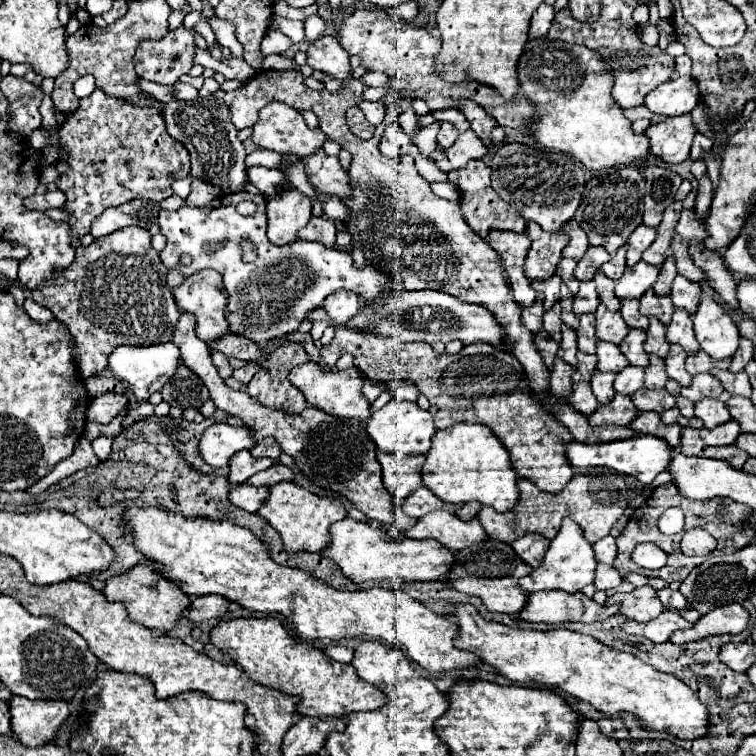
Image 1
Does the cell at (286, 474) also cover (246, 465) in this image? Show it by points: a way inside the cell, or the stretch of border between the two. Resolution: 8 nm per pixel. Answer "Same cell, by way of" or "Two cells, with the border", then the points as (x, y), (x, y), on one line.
Two cells, with the border (245, 484), (256, 473), (266, 471), (266, 469), (279, 462)

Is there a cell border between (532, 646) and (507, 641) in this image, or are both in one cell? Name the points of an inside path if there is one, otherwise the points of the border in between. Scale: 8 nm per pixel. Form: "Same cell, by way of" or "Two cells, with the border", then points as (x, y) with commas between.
Same cell, by way of (519, 639)

